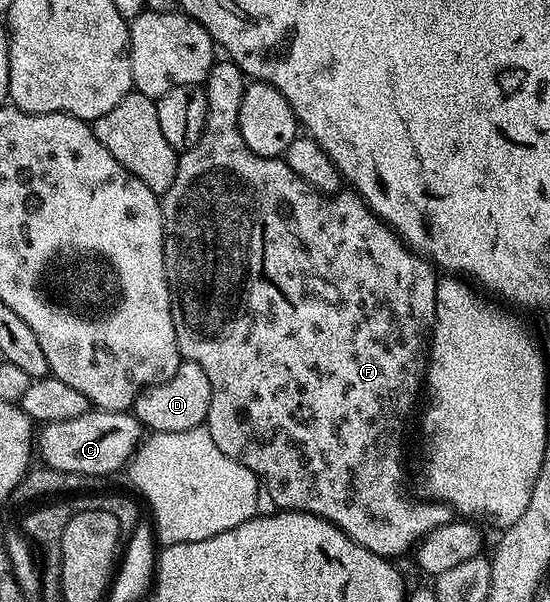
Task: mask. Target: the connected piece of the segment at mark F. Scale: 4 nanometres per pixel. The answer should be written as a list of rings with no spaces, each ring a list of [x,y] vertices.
[[[228,58],[218,59],[211,66],[209,77],[205,79],[203,85],[207,94],[207,122],[203,134],[199,138],[199,142],[195,142],[195,146],[191,146],[187,151],[180,153],[177,162],[177,173],[175,174],[175,182],[171,182],[171,186],[160,197],[161,213],[163,214],[163,222],[165,223],[165,277],[169,283],[169,301],[171,302],[171,318],[175,326],[175,338],[177,339],[177,349],[181,351],[184,359],[191,362],[199,362],[199,366],[203,366],[203,370],[207,374],[207,382],[211,382],[211,406],[209,413],[205,419],[211,438],[215,438],[215,446],[219,446],[219,450],[223,450],[223,454],[227,454],[227,458],[235,458],[235,462],[239,462],[243,466],[247,466],[247,470],[251,470],[261,481],[263,492],[266,497],[269,496],[277,503],[278,509],[286,512],[306,512],[313,517],[323,518],[334,528],[343,530],[343,534],[347,534],[347,538],[351,538],[359,546],[363,546],[367,550],[371,550],[375,554],[386,558],[398,558],[404,552],[412,553],[420,544],[421,539],[427,534],[431,534],[431,530],[439,530],[439,526],[447,526],[447,522],[451,522],[455,518],[455,513],[448,504],[443,504],[428,498],[420,498],[409,496],[409,492],[405,489],[405,423],[409,420],[409,415],[413,412],[413,403],[417,400],[417,391],[422,391],[423,381],[427,375],[427,365],[429,363],[429,345],[431,343],[431,333],[433,331],[433,319],[435,319],[435,298],[437,297],[437,281],[438,273],[435,271],[434,265],[430,264],[423,256],[418,256],[413,249],[407,247],[401,237],[397,235],[393,229],[388,228],[376,216],[370,208],[365,205],[365,201],[352,190],[342,190],[333,195],[325,195],[312,188],[307,182],[303,182],[303,178],[299,178],[299,174],[295,174],[295,170],[291,170],[291,166],[285,163],[284,159],[275,156],[260,156],[250,150],[243,142],[243,134],[239,134],[239,102],[245,93],[247,77],[244,72],[239,70],[239,66]]]

